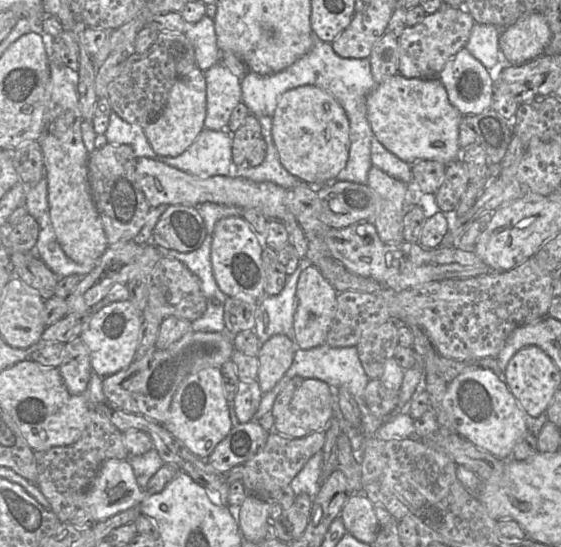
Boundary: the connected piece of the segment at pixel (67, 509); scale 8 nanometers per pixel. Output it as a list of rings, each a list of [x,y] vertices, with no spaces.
[[[94,407],[90,409],[90,422],[82,436],[68,446],[52,447],[45,451],[34,451],[37,466],[35,485],[51,504],[51,509],[60,522],[69,522],[82,508],[85,494],[89,490],[102,463],[108,459],[127,460],[129,453],[124,445],[122,432]]]

